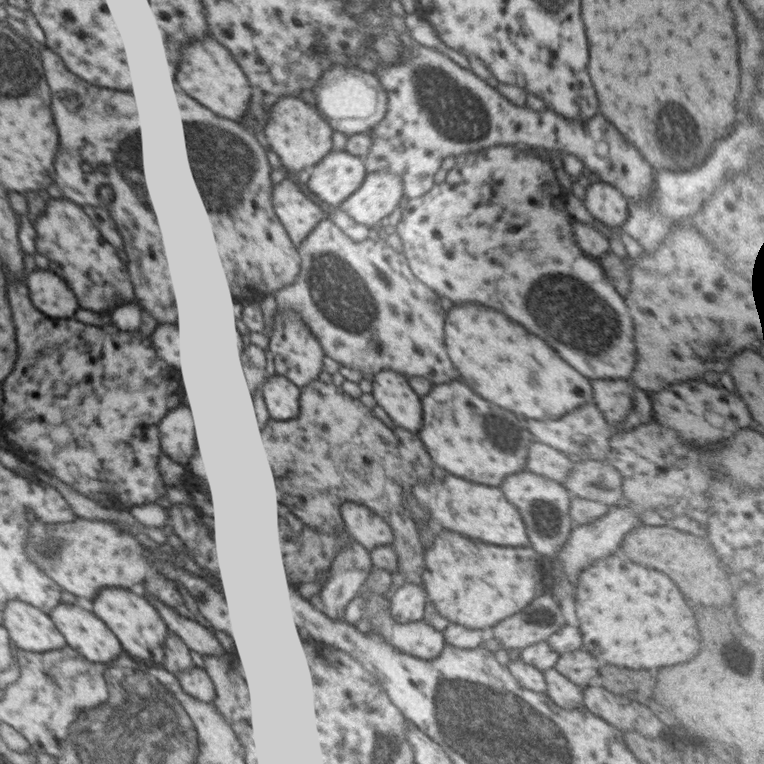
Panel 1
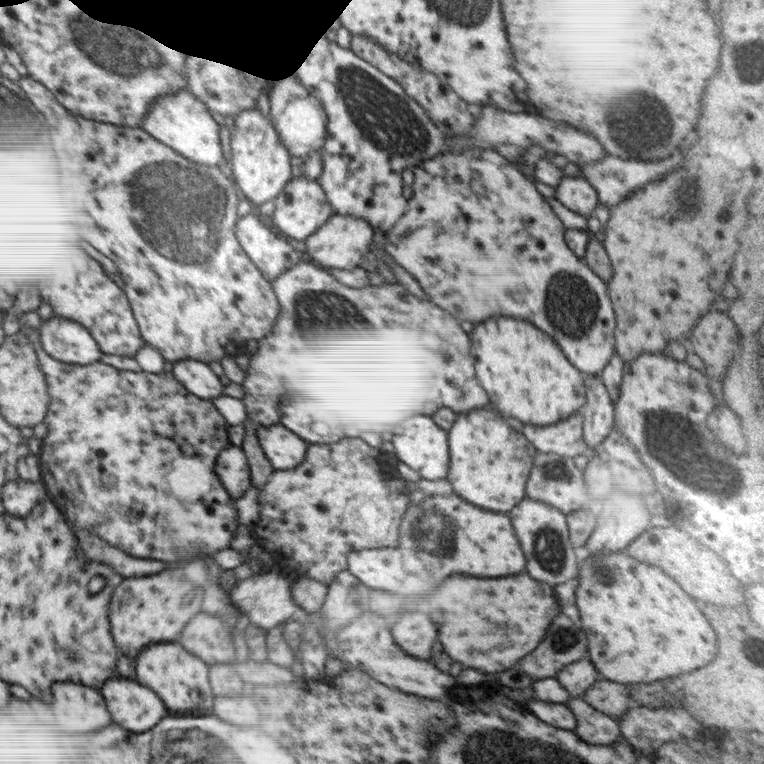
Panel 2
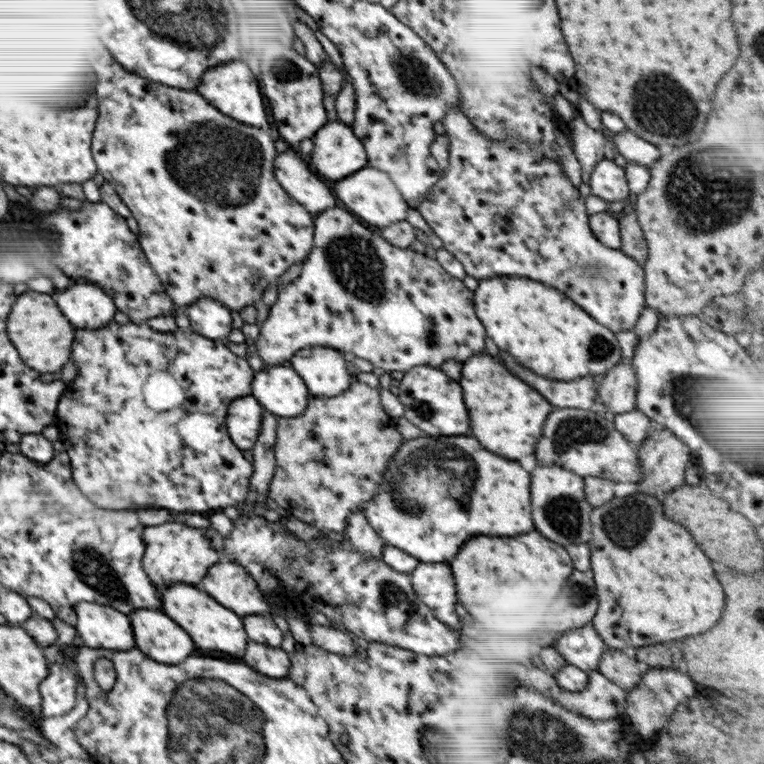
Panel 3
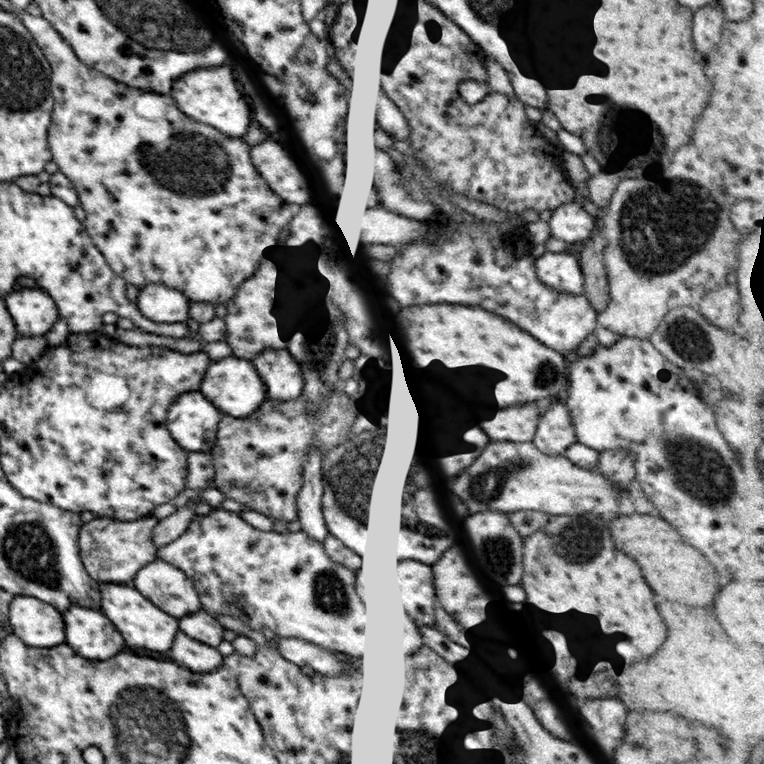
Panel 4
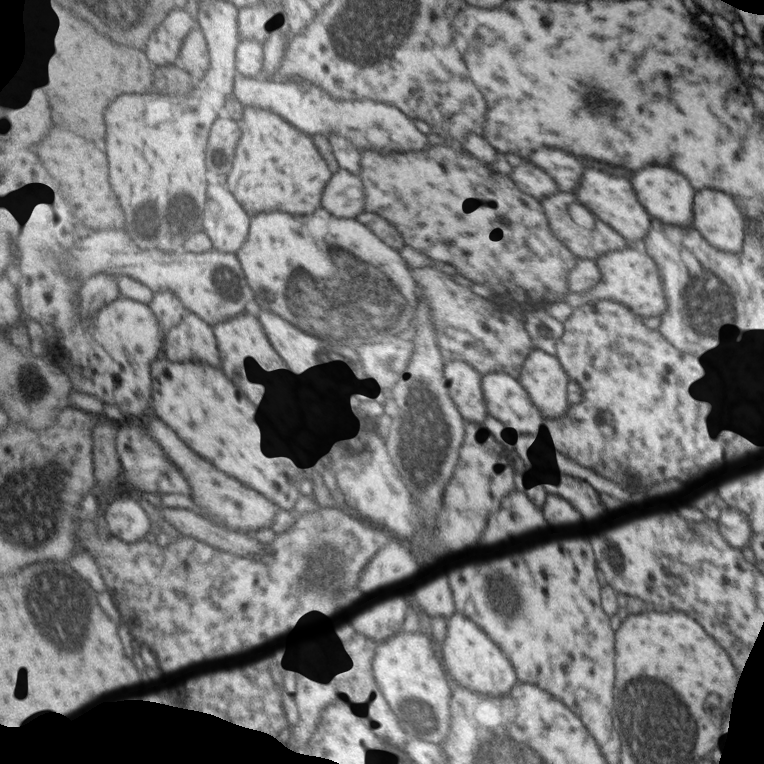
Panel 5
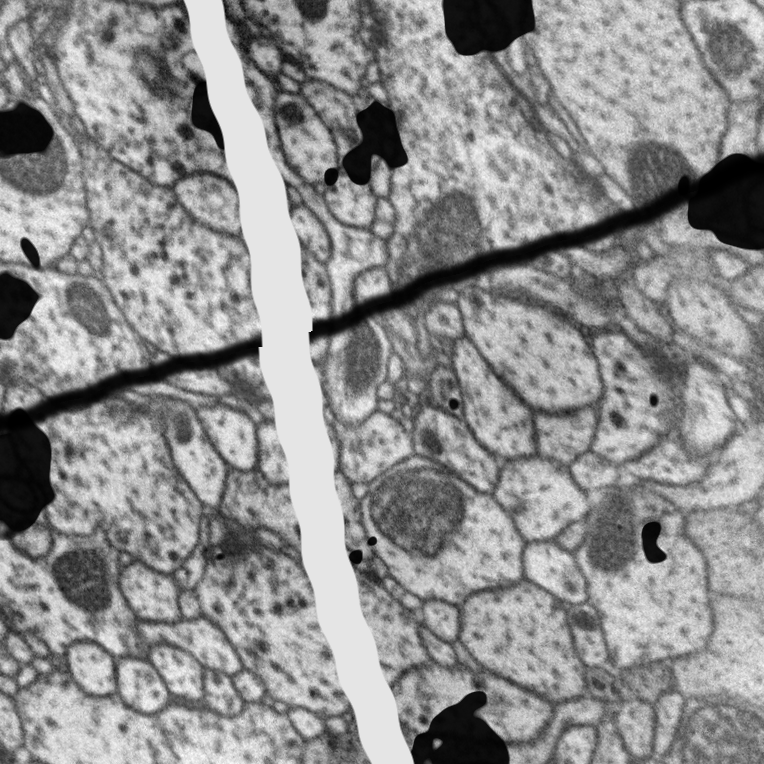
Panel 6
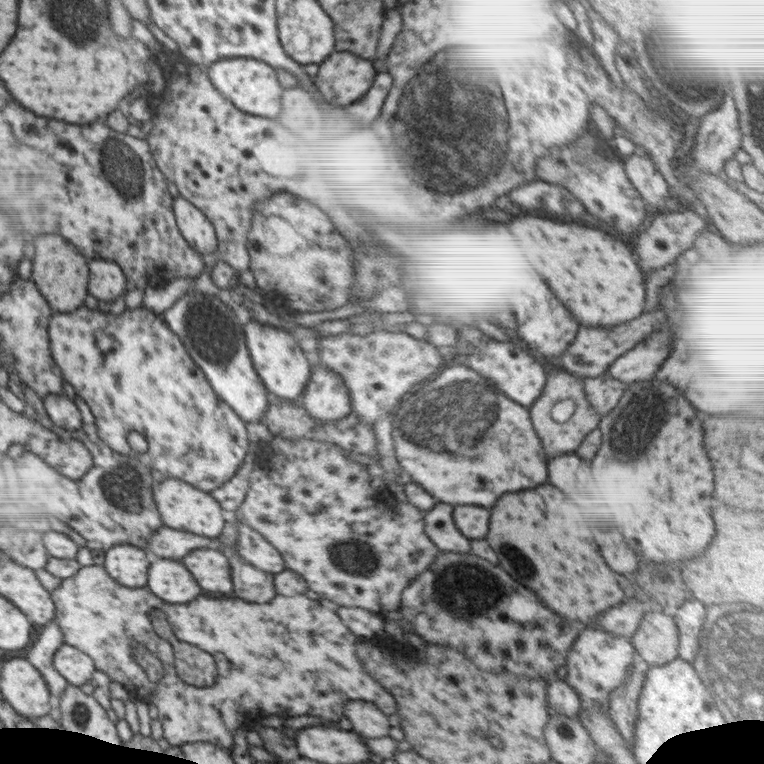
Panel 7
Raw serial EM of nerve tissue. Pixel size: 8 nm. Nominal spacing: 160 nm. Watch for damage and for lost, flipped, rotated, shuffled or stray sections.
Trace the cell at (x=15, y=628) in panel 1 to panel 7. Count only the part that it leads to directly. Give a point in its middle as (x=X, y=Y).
(x=128, y=565)

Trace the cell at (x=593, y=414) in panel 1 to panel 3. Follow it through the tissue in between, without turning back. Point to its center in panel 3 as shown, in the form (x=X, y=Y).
(x=581, y=395)

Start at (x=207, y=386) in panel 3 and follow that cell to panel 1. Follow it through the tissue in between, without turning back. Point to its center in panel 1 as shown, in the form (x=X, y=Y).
(x=88, y=404)

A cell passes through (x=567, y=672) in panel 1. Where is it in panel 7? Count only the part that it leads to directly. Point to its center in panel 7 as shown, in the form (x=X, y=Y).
(x=657, y=641)

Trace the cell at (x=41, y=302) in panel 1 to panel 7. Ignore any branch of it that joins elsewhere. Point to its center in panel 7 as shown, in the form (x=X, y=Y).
(x=106, y=280)

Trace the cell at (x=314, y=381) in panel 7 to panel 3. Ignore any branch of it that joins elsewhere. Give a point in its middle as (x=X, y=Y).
(x=324, y=370)

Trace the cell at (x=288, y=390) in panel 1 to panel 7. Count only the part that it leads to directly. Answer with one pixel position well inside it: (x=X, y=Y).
(x=278, y=359)

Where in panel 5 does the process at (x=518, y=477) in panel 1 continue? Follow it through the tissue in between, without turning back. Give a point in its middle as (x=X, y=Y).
(x=225, y=223)

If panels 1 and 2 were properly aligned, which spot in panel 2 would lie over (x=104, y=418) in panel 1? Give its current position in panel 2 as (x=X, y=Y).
(x=155, y=458)

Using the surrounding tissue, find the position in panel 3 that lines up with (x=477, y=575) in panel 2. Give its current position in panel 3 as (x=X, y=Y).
(x=494, y=530)

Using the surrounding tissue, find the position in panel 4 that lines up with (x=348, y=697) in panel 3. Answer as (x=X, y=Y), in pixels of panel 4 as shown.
(x=282, y=702)

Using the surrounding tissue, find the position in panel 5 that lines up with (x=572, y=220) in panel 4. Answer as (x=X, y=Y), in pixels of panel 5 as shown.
(x=121, y=530)

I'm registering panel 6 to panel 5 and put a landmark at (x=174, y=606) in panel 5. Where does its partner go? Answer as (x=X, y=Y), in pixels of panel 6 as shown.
(x=550, y=210)

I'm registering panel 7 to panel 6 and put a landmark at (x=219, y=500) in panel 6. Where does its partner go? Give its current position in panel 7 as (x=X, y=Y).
(x=269, y=427)

